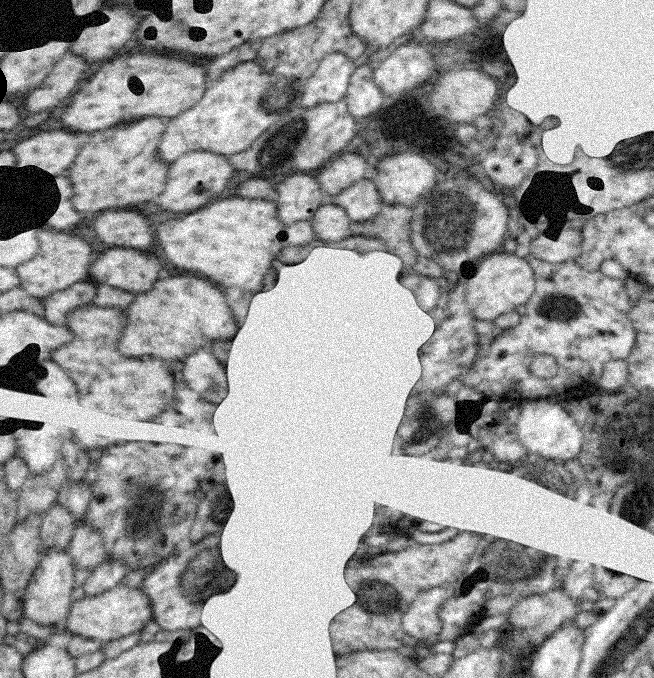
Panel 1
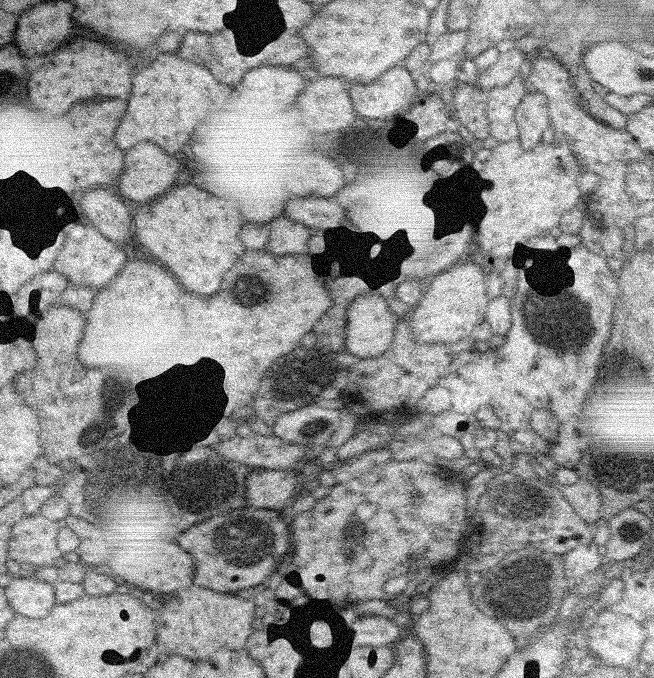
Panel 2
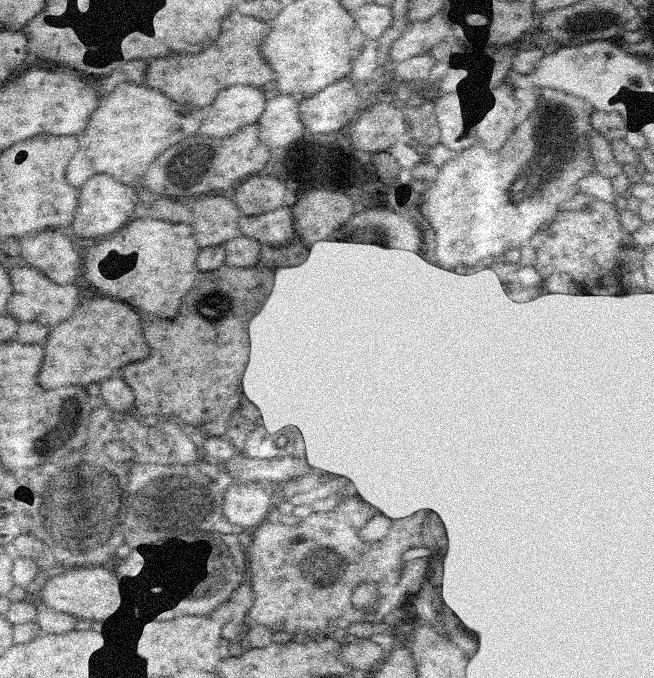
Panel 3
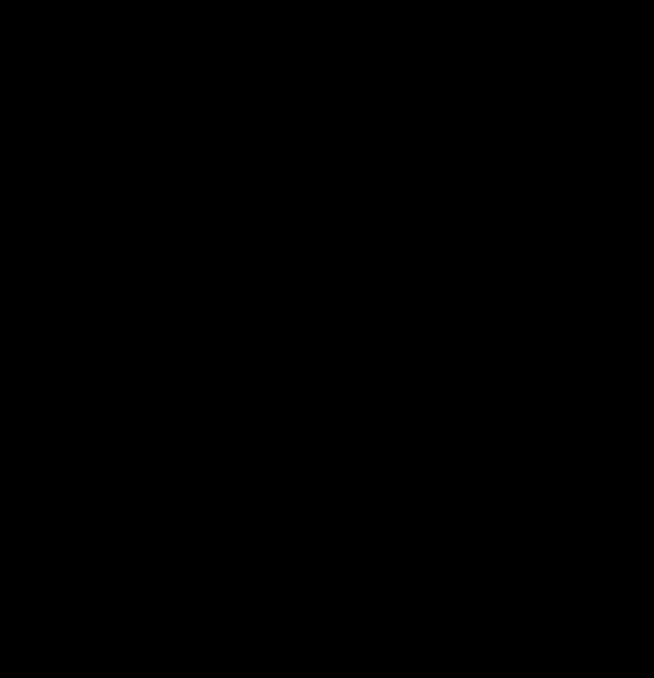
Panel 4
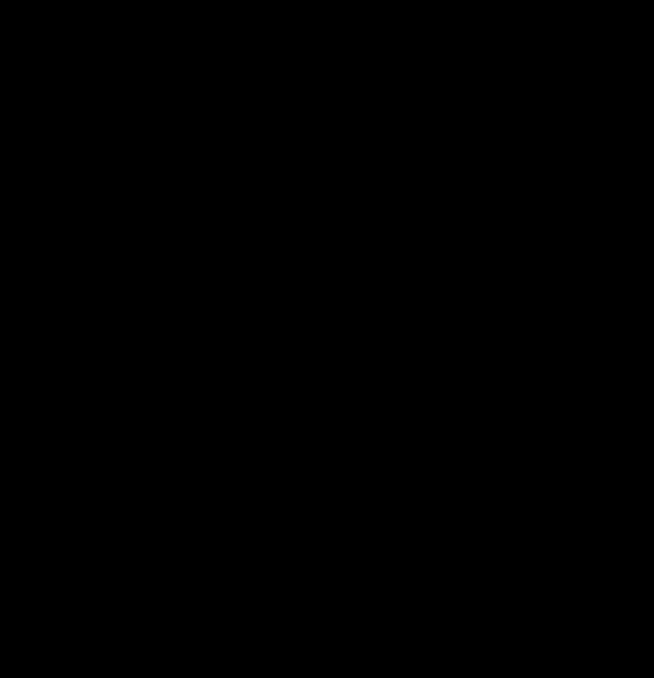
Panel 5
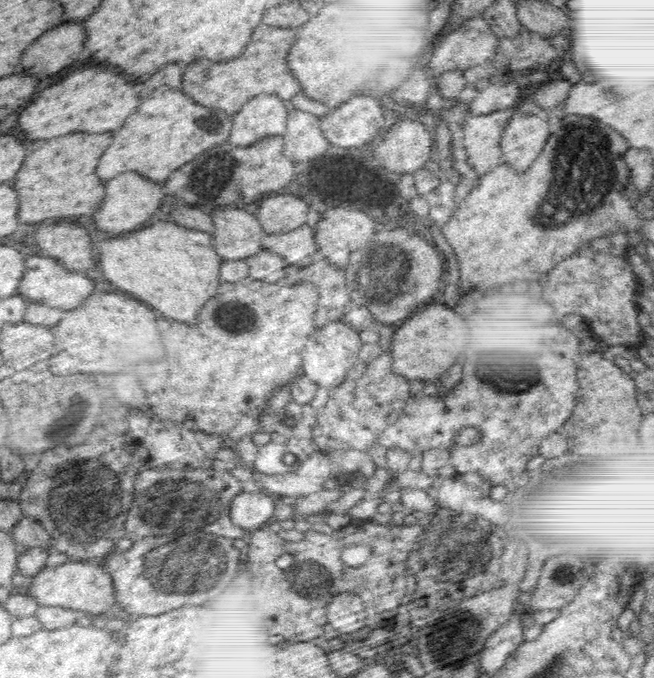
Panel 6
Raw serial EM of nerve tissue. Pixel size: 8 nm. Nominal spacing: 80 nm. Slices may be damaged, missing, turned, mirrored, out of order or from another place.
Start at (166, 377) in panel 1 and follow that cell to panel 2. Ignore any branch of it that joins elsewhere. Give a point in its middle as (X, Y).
(77, 415)

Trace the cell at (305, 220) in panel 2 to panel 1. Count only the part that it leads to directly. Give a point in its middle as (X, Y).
(361, 202)

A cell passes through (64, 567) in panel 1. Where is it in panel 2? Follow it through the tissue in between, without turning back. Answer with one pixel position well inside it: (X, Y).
(33, 544)

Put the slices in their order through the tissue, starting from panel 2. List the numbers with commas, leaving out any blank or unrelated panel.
2, 3, 6, 1

